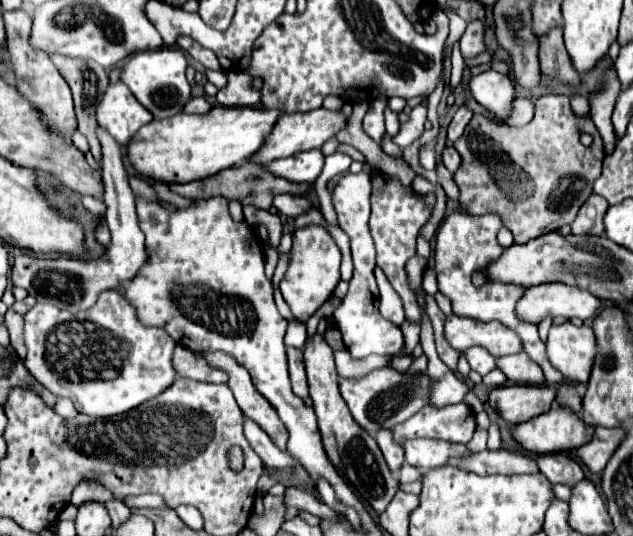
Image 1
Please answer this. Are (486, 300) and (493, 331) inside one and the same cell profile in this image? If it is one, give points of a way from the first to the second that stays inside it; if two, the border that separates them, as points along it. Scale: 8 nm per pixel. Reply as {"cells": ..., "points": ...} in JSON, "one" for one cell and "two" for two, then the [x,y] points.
{"cells":"two","points":[[462,317],[470,317],[471,319],[484,322],[500,321],[507,327],[515,330],[520,340]]}

